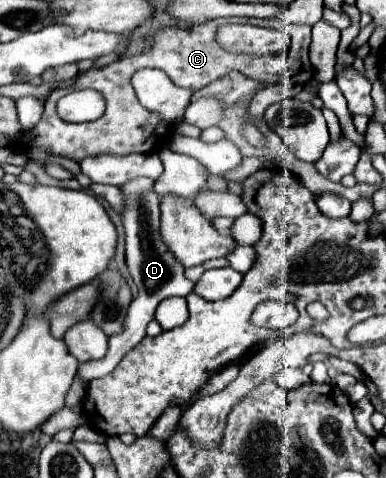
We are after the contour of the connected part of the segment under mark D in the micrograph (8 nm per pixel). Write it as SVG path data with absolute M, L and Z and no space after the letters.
M137 177L119 187L125 197L125 211L123 211L121 219L123 219L123 227L127 233L127 267L129 267L129 273L131 273L135 285L139 287L139 295L137 295L137 299L133 299L133 303L127 311L125 329L119 335L109 339L107 355L99 361L87 361L87 363L79 365L77 377L83 379L85 383L89 383L97 377L109 375L115 369L115 365L121 361L121 357L145 337L145 327L155 317L155 309L163 299L187 297L187 293L193 291L193 283L189 279L185 279L185 275L183 275L183 265L175 259L175 255L171 255L169 247L161 239L159 195L153 191L153 185L155 185L153 179Z

